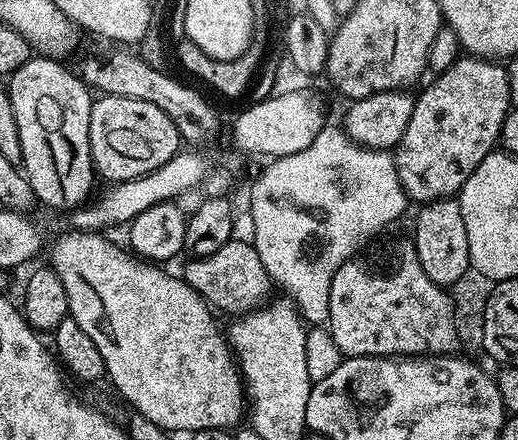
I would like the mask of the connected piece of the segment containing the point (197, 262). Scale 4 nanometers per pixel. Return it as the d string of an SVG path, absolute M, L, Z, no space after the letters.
M248 239L227 241L214 255L197 257L187 263L182 279L216 311L236 313L232 315L255 313L269 300L268 292L274 289L266 267L262 267L262 259L258 259L256 246Z

